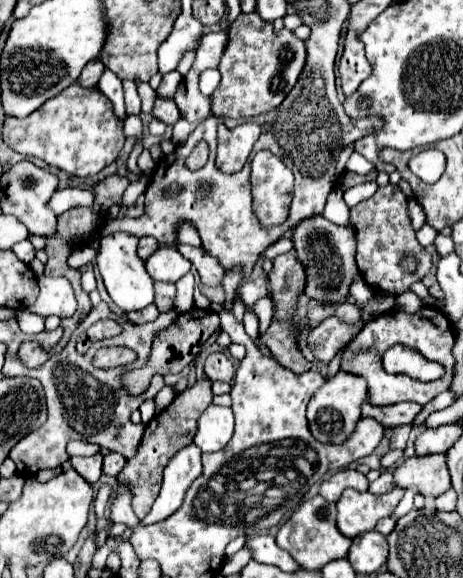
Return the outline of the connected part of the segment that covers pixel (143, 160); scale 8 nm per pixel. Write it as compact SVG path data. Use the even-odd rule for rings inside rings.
M144 149L144 151L142 151L142 155L138 157L138 167L140 167L140 171L142 171L144 175L148 175L148 177L154 173L156 163L152 161L152 157L150 157L150 151L148 151L148 149Z

